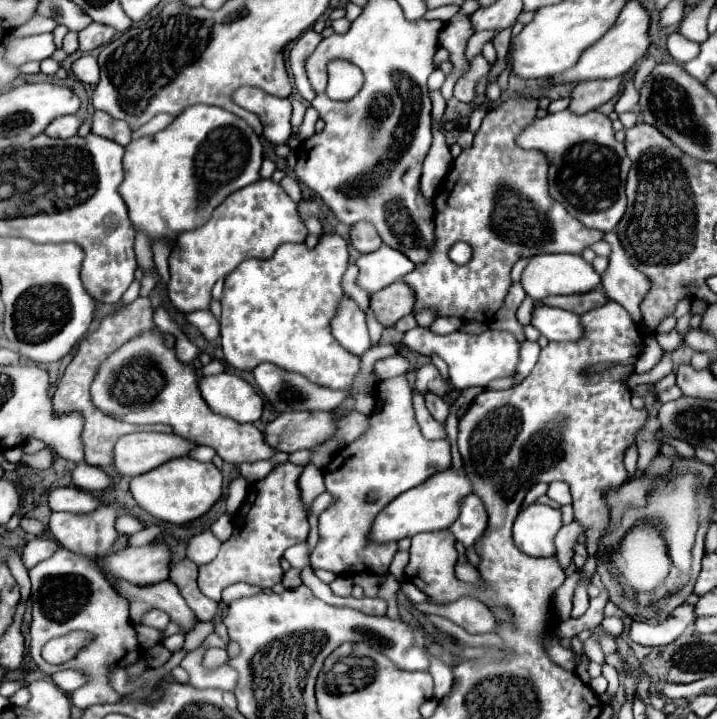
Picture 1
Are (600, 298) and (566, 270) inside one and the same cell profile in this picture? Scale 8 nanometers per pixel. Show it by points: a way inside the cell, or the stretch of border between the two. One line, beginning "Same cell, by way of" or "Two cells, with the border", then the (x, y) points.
Two cells, with the border (535, 301), (543, 300), (543, 298), (548, 298), (549, 296), (554, 295), (582, 294), (585, 292), (592, 292), (594, 289), (602, 289)

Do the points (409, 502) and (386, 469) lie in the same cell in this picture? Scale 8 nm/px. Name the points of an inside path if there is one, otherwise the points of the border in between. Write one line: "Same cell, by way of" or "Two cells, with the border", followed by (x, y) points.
Two cells, with the border (374, 521), (377, 514), (389, 502), (392, 502), (397, 496), (404, 494), (407, 490), (420, 486), (437, 473)

